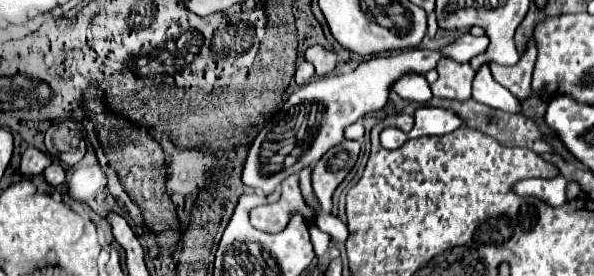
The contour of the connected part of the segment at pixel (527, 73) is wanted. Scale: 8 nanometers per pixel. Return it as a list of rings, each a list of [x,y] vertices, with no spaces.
[[[529,41],[527,51],[517,65],[501,67],[497,63],[491,63],[491,73],[497,83],[507,87],[517,99],[523,99],[523,97],[535,95],[535,93],[531,93],[531,87],[529,87],[533,65],[535,65],[535,43]]]

